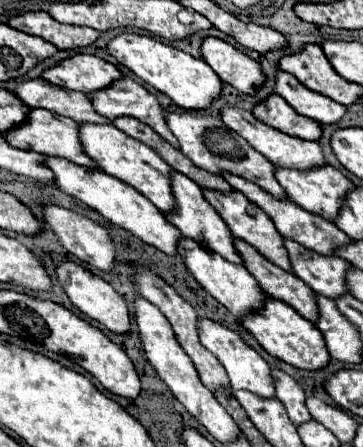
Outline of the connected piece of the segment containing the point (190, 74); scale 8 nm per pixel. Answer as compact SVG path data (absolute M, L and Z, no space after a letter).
M120 34L108 42L108 52L120 64L124 64L128 70L132 70L138 78L142 78L144 82L148 82L150 86L154 86L156 90L166 94L182 110L208 110L222 92L222 80L204 60L184 54L182 50L162 44L150 36Z

